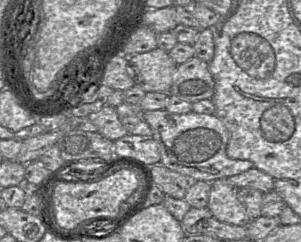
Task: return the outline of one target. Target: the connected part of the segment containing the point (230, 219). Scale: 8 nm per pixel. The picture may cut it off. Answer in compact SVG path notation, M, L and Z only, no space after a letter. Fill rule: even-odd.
M218 179L211 183L210 195L207 208L220 222L247 226L252 220L245 207L237 197L237 190L226 179Z

